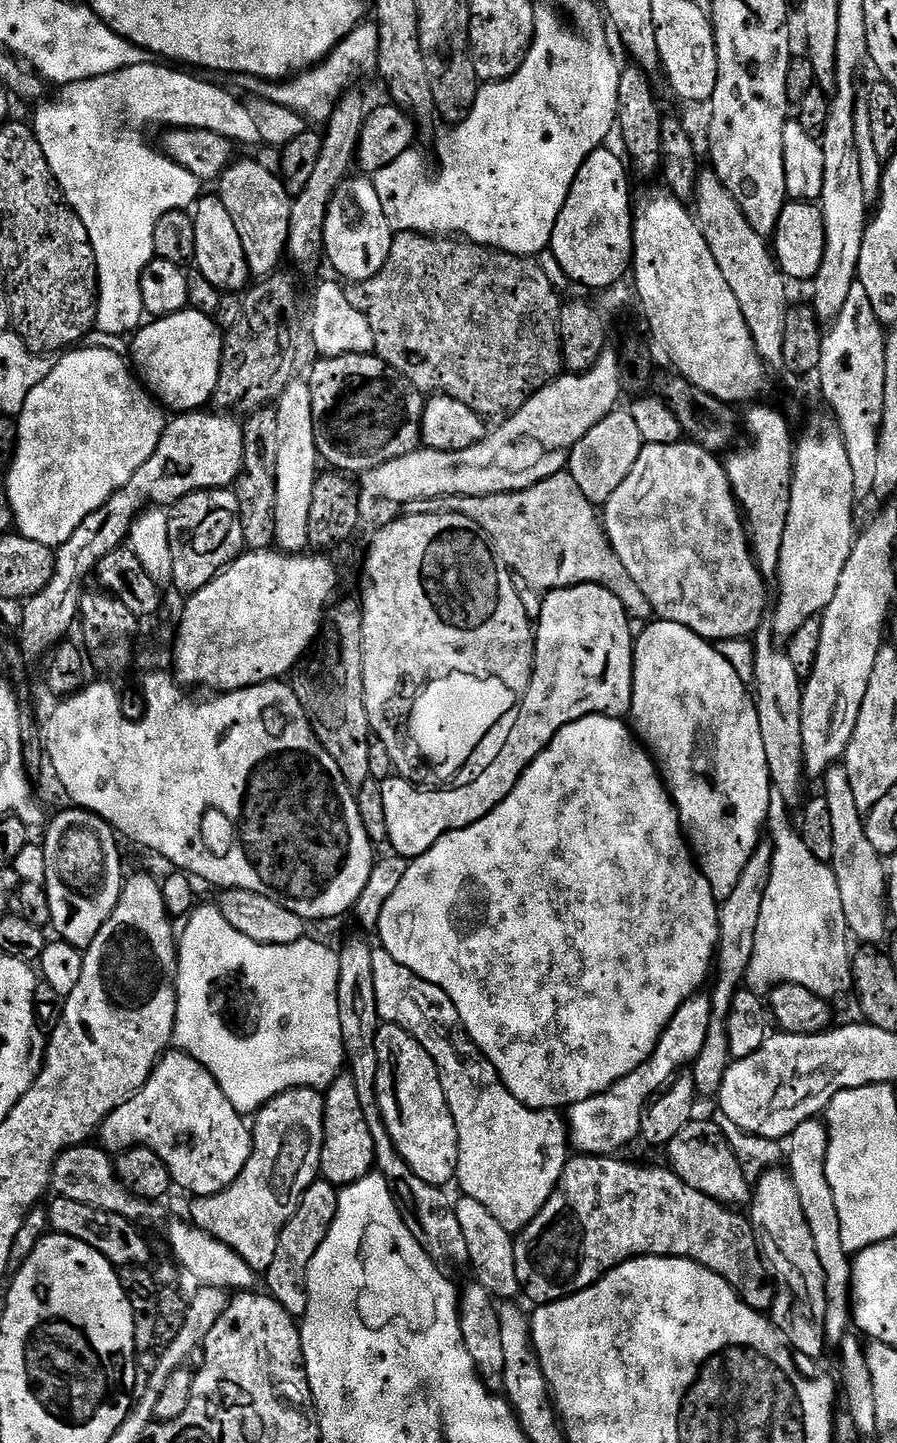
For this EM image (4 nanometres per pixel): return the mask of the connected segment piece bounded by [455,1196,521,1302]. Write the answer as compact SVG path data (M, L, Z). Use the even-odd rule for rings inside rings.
M469 1196L461 1197L460 1200L455 1203L455 1208L468 1247L469 1265L477 1274L477 1283L484 1286L496 1300L508 1302L515 1299L514 1296L521 1293L517 1280L517 1264L514 1262L515 1239L490 1214L486 1206Z

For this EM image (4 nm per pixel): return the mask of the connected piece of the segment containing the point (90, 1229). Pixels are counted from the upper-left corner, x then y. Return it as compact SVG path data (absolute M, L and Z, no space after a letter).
M56 1196L53 1204L46 1208L48 1227L55 1235L66 1238L78 1238L78 1242L86 1242L102 1258L106 1258L117 1269L129 1266L151 1265L152 1248L144 1241L137 1225L131 1220L122 1218L122 1214L110 1214L106 1210L98 1210L94 1206L82 1206L82 1202L74 1202L71 1198Z

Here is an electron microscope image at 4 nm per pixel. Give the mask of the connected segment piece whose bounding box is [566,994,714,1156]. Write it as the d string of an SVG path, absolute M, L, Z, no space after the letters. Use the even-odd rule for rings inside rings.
M697 994L692 996L670 1018L658 1046L626 1078L610 1085L605 1092L594 1094L582 1102L571 1105L566 1112L568 1138L571 1147L577 1153L586 1156L611 1156L620 1154L627 1144L637 1143L642 1126L642 1114L648 1101L672 1079L685 1071L704 1052L708 1044L708 1035L712 1032L712 1014L714 1007L711 995Z

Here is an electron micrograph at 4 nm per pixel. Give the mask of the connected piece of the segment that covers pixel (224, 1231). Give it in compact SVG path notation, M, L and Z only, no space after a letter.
M291 1088L266 1102L251 1121L252 1153L238 1178L229 1188L213 1196L198 1196L191 1202L191 1223L213 1236L230 1250L237 1252L257 1274L267 1273L274 1262L274 1250L278 1250L280 1231L296 1213L300 1199L320 1176L320 1159L324 1141L324 1092L315 1088Z

